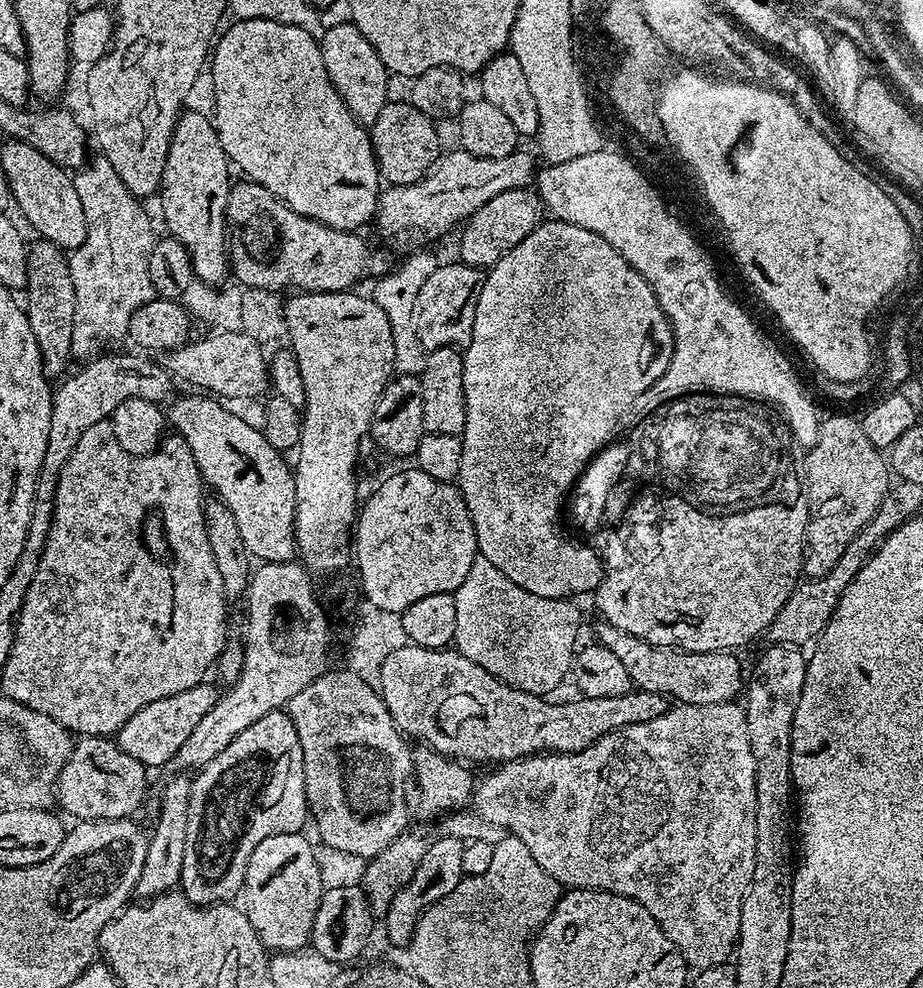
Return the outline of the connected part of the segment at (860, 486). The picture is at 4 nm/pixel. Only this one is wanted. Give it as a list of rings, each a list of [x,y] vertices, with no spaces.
[[[827,416],[820,421],[818,442],[807,449],[806,491],[808,493],[808,539],[804,550],[805,577],[825,576],[838,566],[846,546],[874,518],[890,487],[890,464],[885,453],[866,438],[859,419]]]

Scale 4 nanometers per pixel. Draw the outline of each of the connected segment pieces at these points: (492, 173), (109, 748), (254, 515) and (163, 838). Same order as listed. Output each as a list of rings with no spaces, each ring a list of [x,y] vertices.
[[[463,150],[445,151],[432,165],[432,171],[423,180],[398,186],[385,187],[380,194],[380,204],[376,207],[374,228],[388,236],[400,236],[403,232],[413,232],[436,240],[444,236],[452,227],[463,225],[490,198],[498,198],[506,190],[527,188],[533,183],[538,164],[523,150],[511,152],[506,158],[478,158]]]
[[[82,736],[72,745],[68,761],[60,771],[58,781],[58,804],[61,804],[73,817],[73,821],[81,820],[127,820],[135,817],[144,795],[148,792],[149,769],[144,767],[138,758],[130,758],[126,750],[116,745],[115,739],[107,736]]]
[[[208,394],[184,396],[171,401],[166,420],[181,436],[198,462],[205,485],[212,488],[219,500],[234,514],[242,542],[246,542],[249,557],[265,564],[287,564],[297,555],[294,538],[296,513],[296,478],[285,457],[270,442],[263,431],[242,422],[219,399]]]
[[[184,776],[170,777],[160,792],[160,813],[156,816],[156,825],[150,828],[146,862],[142,865],[142,872],[138,874],[134,891],[137,897],[151,898],[173,891],[182,878],[182,858],[186,858],[186,818],[190,810],[192,789],[191,779]]]

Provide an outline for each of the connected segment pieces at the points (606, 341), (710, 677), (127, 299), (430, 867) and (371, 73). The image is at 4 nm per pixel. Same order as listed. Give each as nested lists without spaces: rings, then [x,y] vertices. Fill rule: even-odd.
[[[555,218],[545,219],[533,232],[526,234],[526,238],[522,238],[522,242],[518,242],[518,246],[514,246],[514,250],[507,252],[497,264],[487,269],[484,285],[482,286],[482,294],[478,294],[478,306],[474,310],[474,330],[467,348],[463,349],[463,354],[462,386],[466,390],[466,426],[464,427],[464,435],[462,437],[462,470],[458,477],[458,487],[460,493],[464,495],[468,513],[474,522],[476,546],[479,555],[486,557],[490,562],[494,562],[494,566],[498,566],[498,570],[502,570],[502,574],[506,574],[506,578],[510,578],[510,582],[522,586],[522,590],[530,590],[530,594],[538,594],[538,598],[567,600],[573,595],[571,592],[595,593],[596,589],[600,587],[601,580],[604,579],[604,565],[600,557],[596,555],[596,551],[590,548],[587,543],[575,544],[574,541],[567,540],[564,537],[564,532],[560,529],[560,507],[562,509],[565,507],[566,497],[573,491],[573,485],[579,479],[581,472],[587,468],[593,457],[600,452],[600,440],[607,438],[608,428],[612,428],[614,421],[626,415],[626,410],[632,407],[632,400],[638,398],[638,394],[642,394],[646,386],[652,385],[657,377],[661,377],[664,367],[670,362],[672,357],[672,326],[668,323],[667,314],[661,310],[654,290],[648,285],[646,278],[642,278],[642,274],[638,274],[638,270],[634,270],[634,266],[630,266],[626,262],[626,258],[622,258],[622,254],[618,254],[618,250],[614,250],[614,246],[610,246],[610,242],[606,242],[606,238],[594,234],[594,230],[586,230],[582,226],[574,226],[570,222],[562,222]]]
[[[599,621],[595,636],[620,659],[633,685],[648,693],[660,693],[680,704],[714,706],[735,701],[746,684],[746,672],[740,669],[739,655],[727,652],[684,652],[681,648],[656,647],[644,639]]]
[[[96,154],[89,159],[83,168],[72,176],[74,186],[78,190],[78,198],[82,198],[82,210],[86,210],[86,242],[82,246],[71,249],[68,256],[70,275],[74,282],[74,295],[77,302],[74,314],[72,356],[84,356],[92,358],[101,351],[103,344],[112,344],[115,340],[124,340],[128,334],[128,323],[138,310],[138,306],[153,303],[157,299],[154,286],[150,283],[143,285],[139,292],[136,289],[136,276],[147,282],[150,278],[150,254],[152,247],[156,245],[158,233],[152,229],[152,220],[148,212],[143,208],[141,197],[136,196],[130,190],[126,190],[126,182],[118,178],[114,166],[102,154]]]
[[[441,834],[426,850],[426,854],[422,854],[410,882],[406,882],[406,886],[402,886],[402,890],[398,890],[398,894],[394,894],[388,911],[383,913],[384,932],[388,935],[390,943],[400,944],[400,946],[407,945],[423,912],[430,906],[434,906],[434,902],[446,898],[446,894],[450,894],[454,890],[454,886],[458,886],[458,882],[464,876],[462,870],[464,845],[463,839],[459,840],[456,836]]]
[[[351,22],[332,24],[319,37],[322,50],[322,62],[326,62],[326,74],[330,74],[330,82],[334,90],[346,102],[346,106],[356,115],[356,119],[365,126],[371,126],[374,118],[382,114],[382,106],[390,103],[388,96],[388,79],[390,73],[382,58],[378,58],[378,50],[366,42],[366,34],[358,30]]]

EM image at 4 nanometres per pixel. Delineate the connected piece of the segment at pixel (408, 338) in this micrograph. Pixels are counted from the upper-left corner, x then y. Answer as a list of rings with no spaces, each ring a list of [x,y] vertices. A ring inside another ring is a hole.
[[[416,252],[408,256],[404,261],[397,263],[392,271],[379,277],[371,285],[370,295],[378,306],[382,306],[382,314],[390,318],[390,330],[394,334],[394,358],[396,359],[395,371],[399,375],[417,376],[424,369],[424,357],[426,355],[422,342],[418,342],[418,330],[414,330],[414,301],[426,283],[426,278],[434,274],[438,267],[438,259],[432,252]]]

